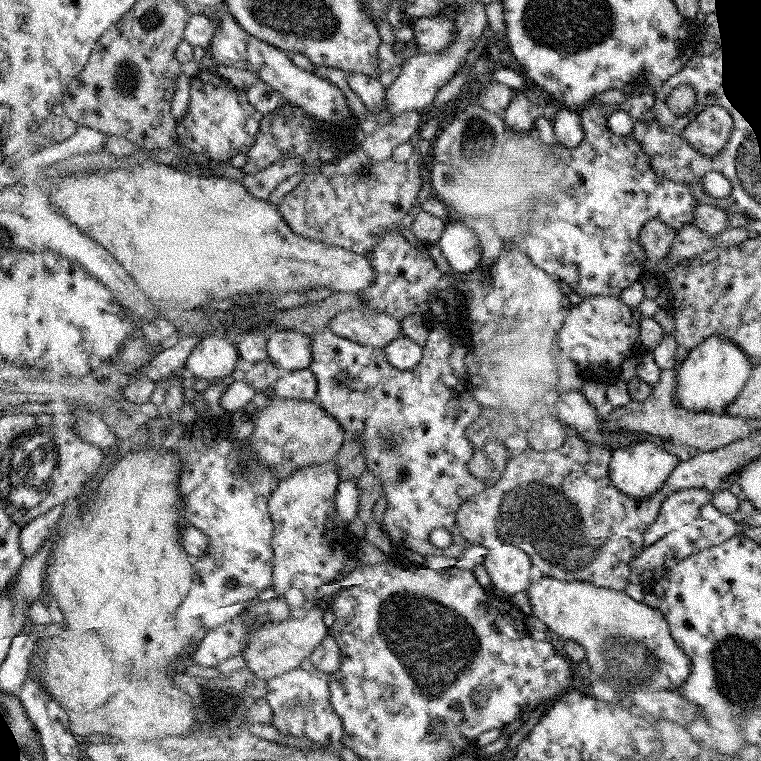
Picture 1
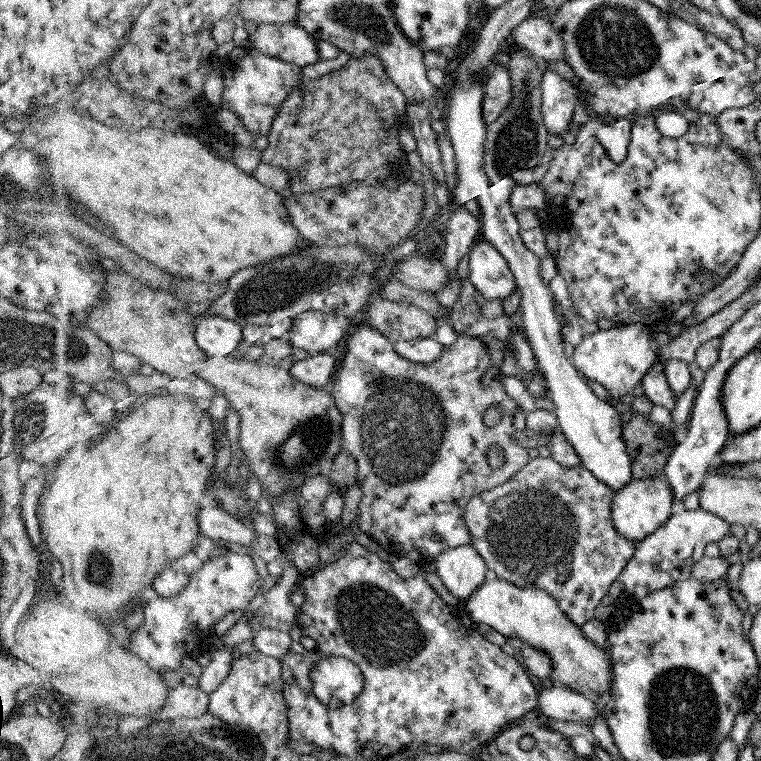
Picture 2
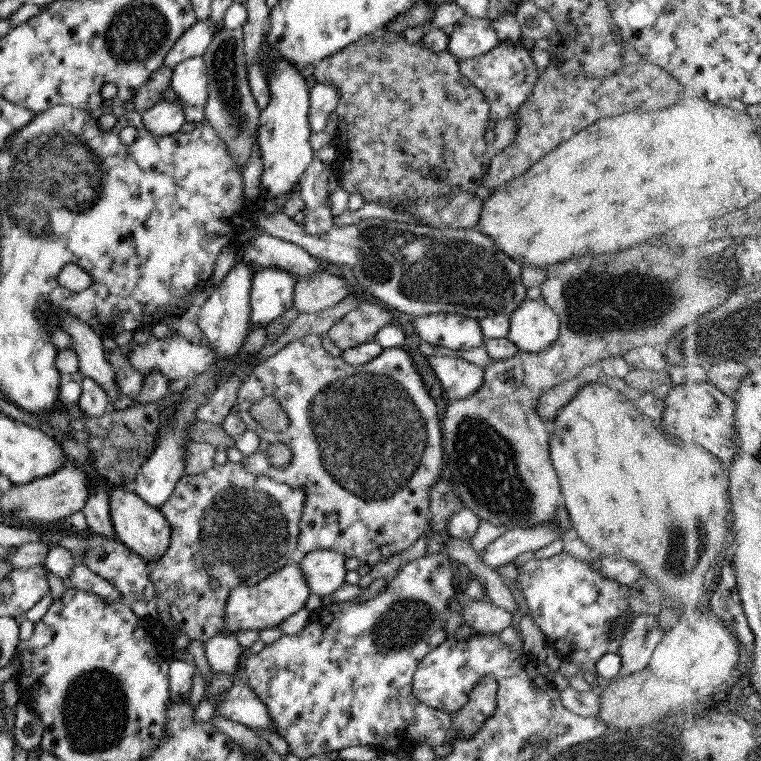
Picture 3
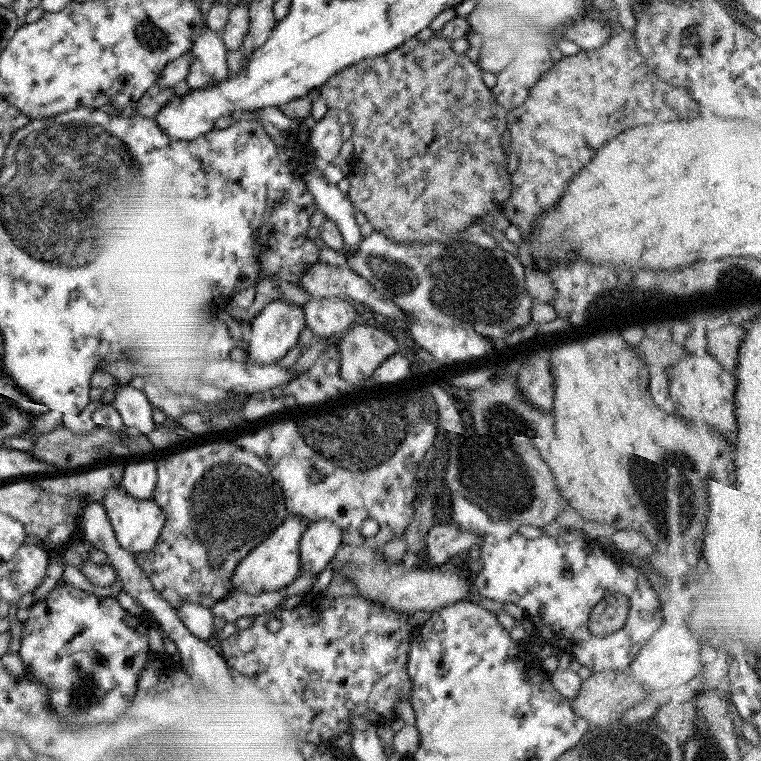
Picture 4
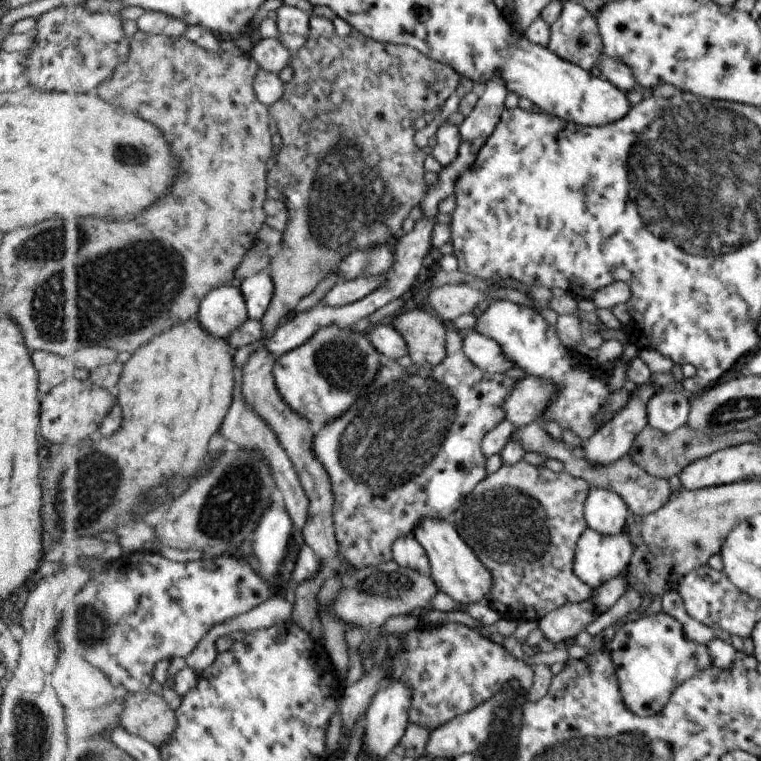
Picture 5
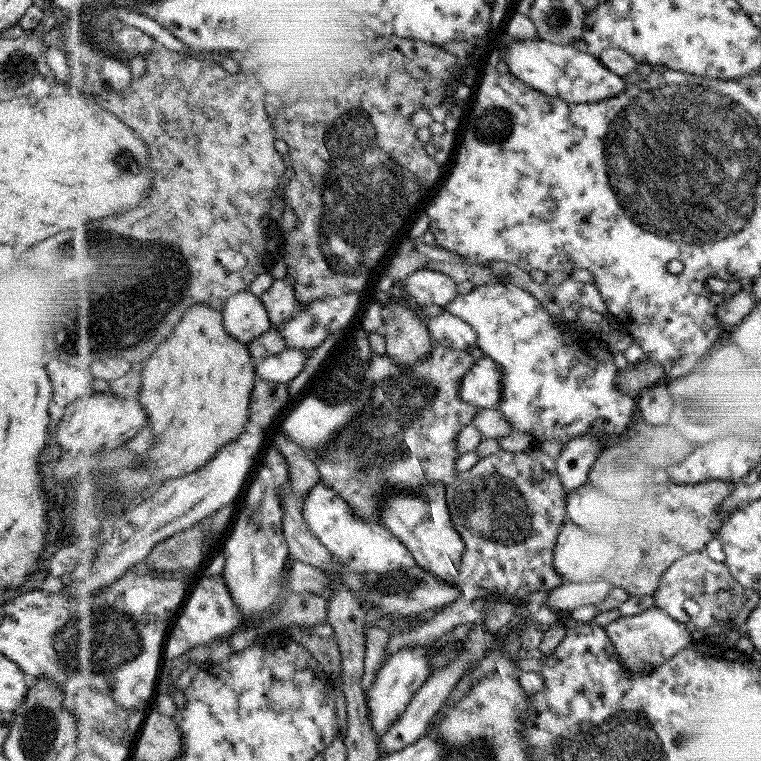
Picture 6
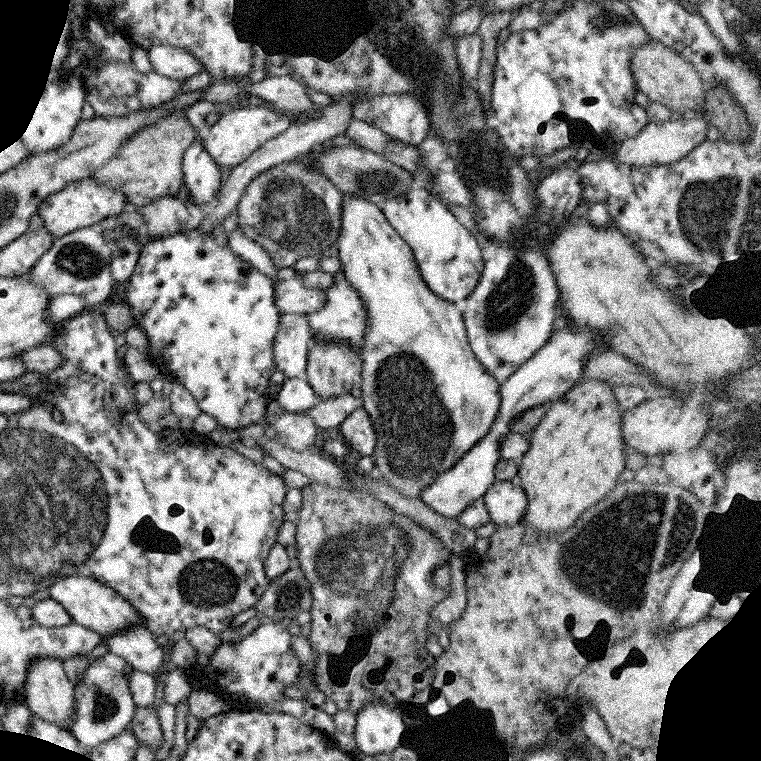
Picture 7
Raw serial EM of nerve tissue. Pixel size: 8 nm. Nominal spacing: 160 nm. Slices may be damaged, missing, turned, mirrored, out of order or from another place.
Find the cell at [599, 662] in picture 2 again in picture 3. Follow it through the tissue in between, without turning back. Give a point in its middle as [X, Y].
[276, 598]

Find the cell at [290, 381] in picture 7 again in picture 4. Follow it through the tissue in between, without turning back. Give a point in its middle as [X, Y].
[247, 378]

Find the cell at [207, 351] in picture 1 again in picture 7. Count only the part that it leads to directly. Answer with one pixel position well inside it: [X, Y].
[505, 500]

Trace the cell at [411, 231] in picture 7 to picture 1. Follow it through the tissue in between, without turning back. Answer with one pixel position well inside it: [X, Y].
[510, 569]

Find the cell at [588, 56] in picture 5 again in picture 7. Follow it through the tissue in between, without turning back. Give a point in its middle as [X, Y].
[102, 707]

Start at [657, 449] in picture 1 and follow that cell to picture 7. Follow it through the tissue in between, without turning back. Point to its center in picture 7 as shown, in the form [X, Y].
[236, 133]

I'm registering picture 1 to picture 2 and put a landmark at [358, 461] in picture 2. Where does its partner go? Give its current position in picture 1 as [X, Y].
[348, 471]

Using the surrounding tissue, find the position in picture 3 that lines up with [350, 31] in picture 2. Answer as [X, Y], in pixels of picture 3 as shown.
[401, 26]

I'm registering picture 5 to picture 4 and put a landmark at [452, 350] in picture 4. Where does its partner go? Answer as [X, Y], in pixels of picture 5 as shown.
[327, 325]

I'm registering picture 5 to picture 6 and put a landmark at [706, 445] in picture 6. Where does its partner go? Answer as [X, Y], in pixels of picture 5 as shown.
[712, 457]

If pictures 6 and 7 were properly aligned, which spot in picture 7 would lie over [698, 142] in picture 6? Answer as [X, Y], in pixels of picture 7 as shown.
[9, 523]

